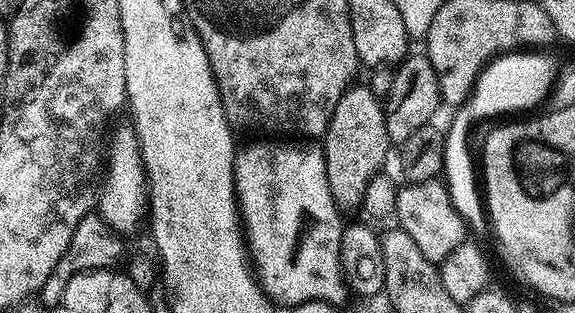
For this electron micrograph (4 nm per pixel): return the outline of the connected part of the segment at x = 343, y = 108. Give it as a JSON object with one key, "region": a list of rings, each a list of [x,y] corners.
{"region":[[[367,84],[348,86],[341,100],[337,100],[337,108],[329,120],[321,145],[325,172],[329,176],[329,192],[333,192],[333,200],[340,208],[358,207],[363,201],[369,180],[373,180],[373,176],[384,169],[387,149],[392,149],[393,143],[387,134],[383,107],[384,103]]]}

